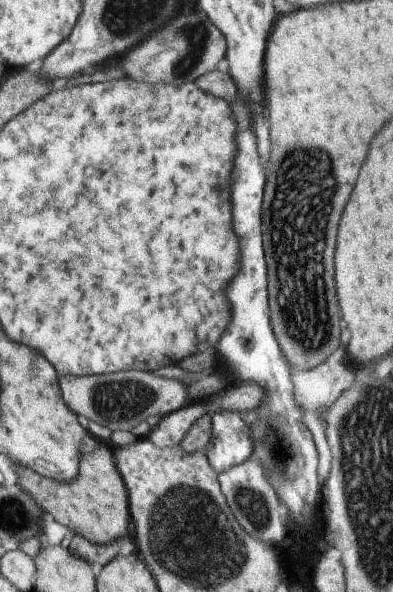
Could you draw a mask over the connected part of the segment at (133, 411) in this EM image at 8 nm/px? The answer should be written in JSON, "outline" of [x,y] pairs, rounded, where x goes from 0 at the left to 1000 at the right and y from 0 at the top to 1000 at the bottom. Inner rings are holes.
{"outline":[[[328,627],[242,635],[165,633],[150,639],[150,654],[160,677],[186,698],[216,701],[221,708],[265,721],[272,720],[288,730],[333,728],[338,721],[379,704],[394,701],[420,704],[481,682],[481,657],[466,644],[405,637],[392,630],[374,630],[374,644],[364,633],[364,650],[359,644],[328,645]]]}

